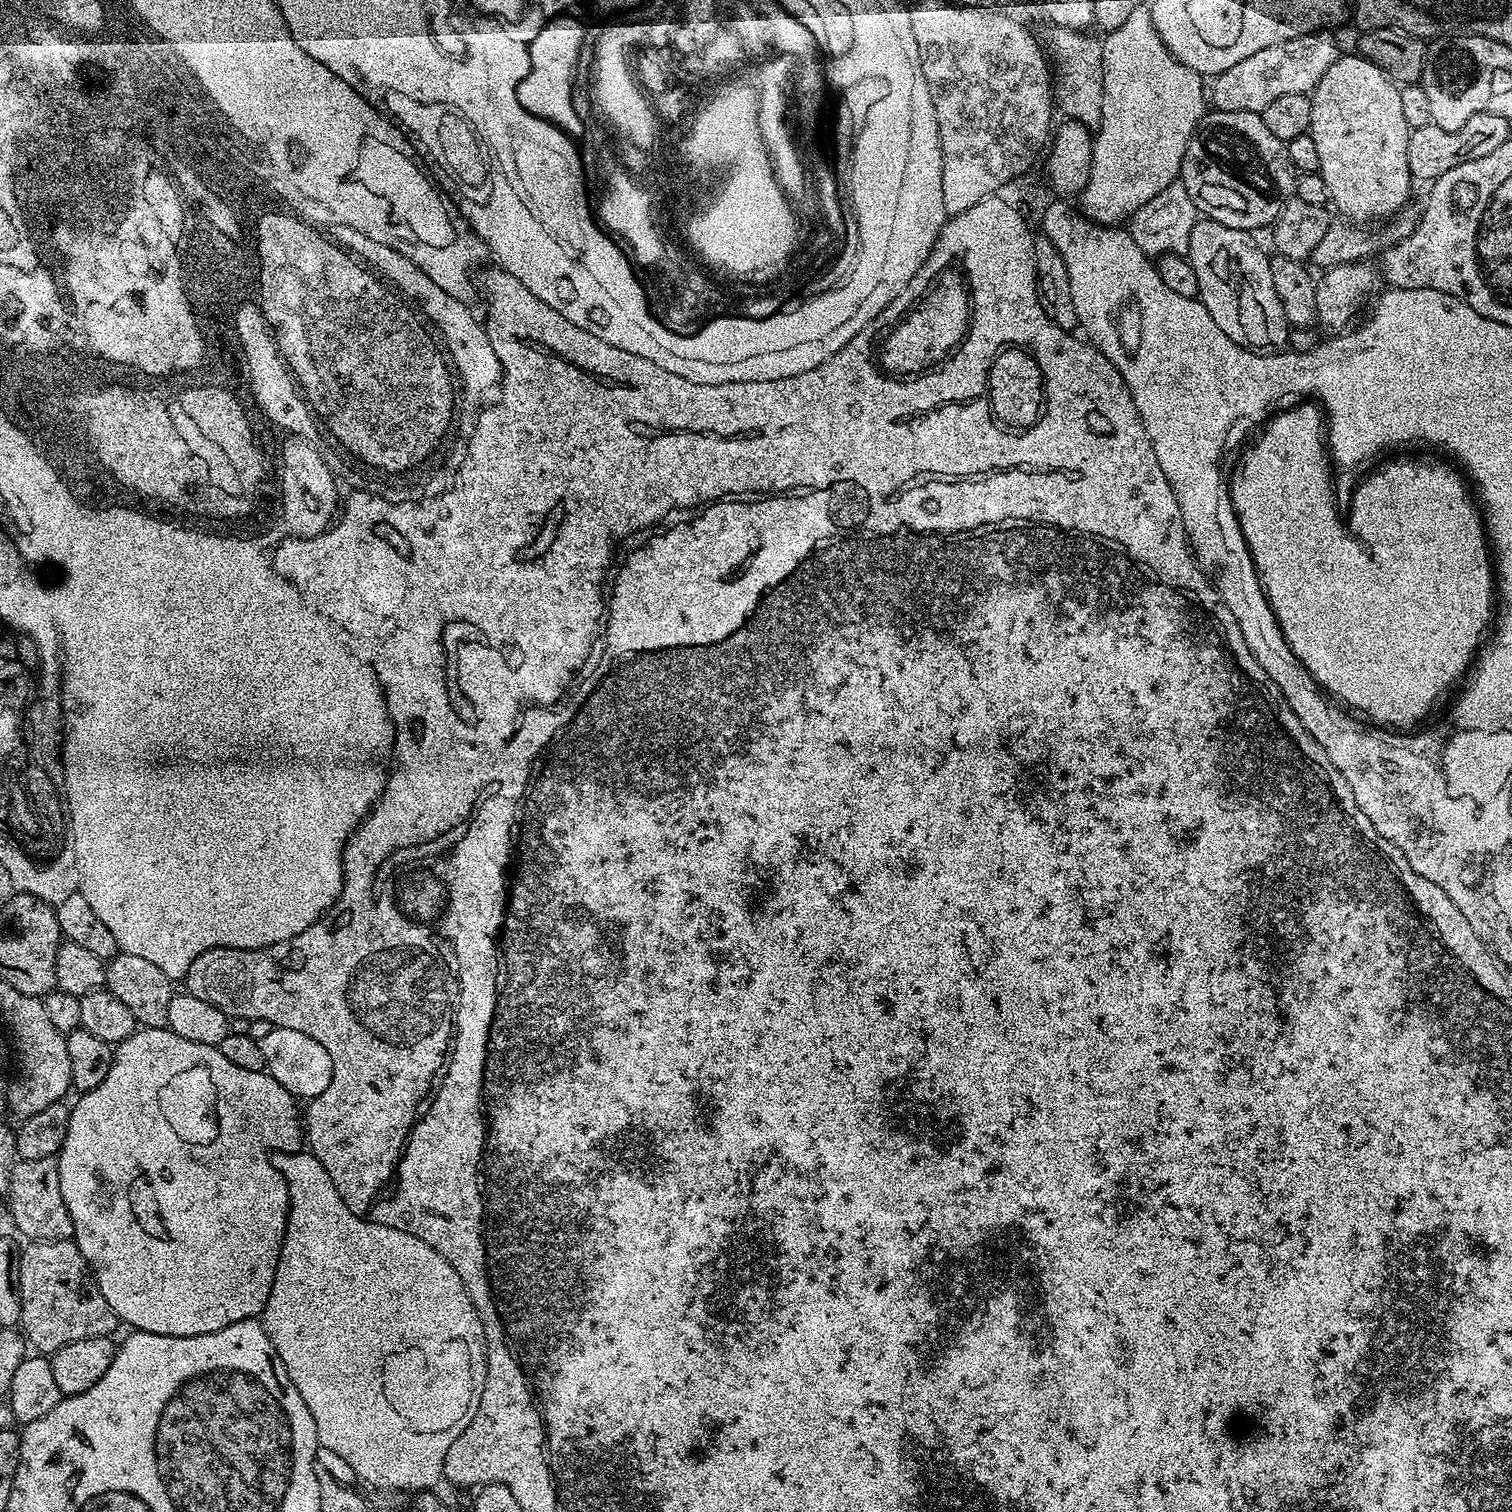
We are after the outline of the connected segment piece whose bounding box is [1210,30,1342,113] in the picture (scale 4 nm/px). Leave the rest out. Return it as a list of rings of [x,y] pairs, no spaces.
[[[1328,30],[1308,32],[1304,36],[1278,42],[1278,46],[1266,46],[1266,50],[1250,54],[1250,58],[1238,62],[1238,66],[1230,66],[1230,70],[1214,77],[1210,84],[1211,107],[1217,112],[1259,113],[1266,110],[1270,102],[1286,94],[1310,94],[1318,82],[1322,82],[1322,74],[1326,74],[1341,55],[1342,48],[1336,45]]]

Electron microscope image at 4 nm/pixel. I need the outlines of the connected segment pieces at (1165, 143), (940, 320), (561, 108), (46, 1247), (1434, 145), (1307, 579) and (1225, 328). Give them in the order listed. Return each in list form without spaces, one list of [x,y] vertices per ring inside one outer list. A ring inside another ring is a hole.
[[[1134,6],[1126,17],[1126,23],[1103,37],[1101,60],[1100,122],[1092,142],[1089,180],[1078,201],[1084,207],[1083,215],[1093,224],[1116,226],[1135,217],[1138,209],[1146,206],[1154,194],[1177,183],[1186,146],[1206,115],[1206,84],[1198,73],[1172,56],[1153,26],[1152,14],[1147,7]]]
[[[944,272],[936,280],[936,285],[928,292],[928,297],[892,328],[892,333],[880,348],[878,364],[885,373],[896,378],[912,378],[935,369],[948,359],[968,332],[970,323],[970,293],[961,273]]]
[[[573,18],[565,21],[552,22],[547,31],[542,32],[536,39],[533,48],[533,69],[528,80],[522,83],[518,89],[517,98],[521,103],[528,104],[528,112],[542,116],[550,116],[558,120],[566,130],[576,130],[575,112],[572,107],[570,86],[572,67],[575,64],[576,51],[582,46],[584,37],[584,25],[578,25]],[[530,102],[544,102],[544,104],[531,104]]]
[[[75,1239],[66,1240],[34,1240],[25,1243],[18,1252],[18,1271],[20,1274],[20,1315],[19,1327],[29,1345],[32,1344],[37,1353],[51,1354],[62,1346],[70,1346],[70,1342],[82,1342],[82,1338],[98,1338],[112,1336],[118,1321],[110,1302],[102,1298],[102,1290],[96,1284],[96,1277],[88,1267],[82,1250],[78,1250]]]
[[[1483,112],[1474,114],[1474,118],[1470,118],[1466,126],[1456,132],[1442,130],[1442,126],[1434,123],[1411,129],[1406,146],[1406,162],[1410,166],[1413,181],[1434,181],[1442,174],[1446,174],[1446,170],[1454,170],[1454,166],[1462,162],[1482,158],[1482,154],[1490,154],[1490,150],[1498,150],[1498,146],[1502,146],[1502,142],[1510,138],[1508,128],[1510,128],[1510,122],[1506,118]]]
[[[1301,402],[1295,408],[1276,413],[1263,425],[1260,434],[1256,444],[1245,450],[1236,477],[1233,480],[1231,477],[1230,495],[1232,508],[1240,519],[1240,529],[1248,543],[1264,595],[1268,597],[1268,605],[1272,607],[1272,613],[1280,624],[1290,650],[1294,650],[1302,666],[1306,666],[1306,670],[1329,697],[1335,698],[1353,713],[1367,718],[1373,725],[1389,730],[1411,729],[1415,720],[1426,719],[1431,714],[1432,707],[1452,687],[1455,689],[1465,679],[1494,620],[1494,564],[1490,559],[1490,544],[1486,539],[1486,525],[1481,509],[1465,477],[1451,463],[1439,464],[1436,460],[1396,460],[1393,464],[1370,473],[1357,486],[1356,493],[1352,496],[1352,509],[1348,512],[1348,528],[1352,532],[1347,532],[1336,513],[1336,500],[1332,497],[1332,476],[1328,473],[1330,456],[1326,451],[1326,424],[1322,419],[1321,409],[1315,403]]]
[[[1207,218],[1197,219],[1196,224],[1187,233],[1186,260],[1192,263],[1192,272],[1196,275],[1196,284],[1200,287],[1198,299],[1210,310],[1210,318],[1218,322],[1218,330],[1226,334],[1236,344],[1253,350],[1280,350],[1287,345],[1290,325],[1282,310],[1278,290],[1274,290],[1272,265],[1269,257],[1251,240],[1243,228],[1222,226]]]

